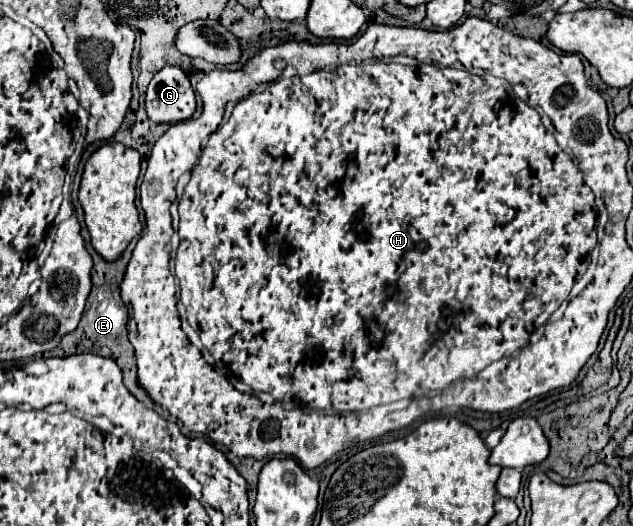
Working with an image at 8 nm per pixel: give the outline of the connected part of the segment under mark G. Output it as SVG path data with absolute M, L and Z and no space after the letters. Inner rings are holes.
M177 66L159 70L147 86L145 110L151 122L175 124L191 118L195 112L195 94L187 74Z

